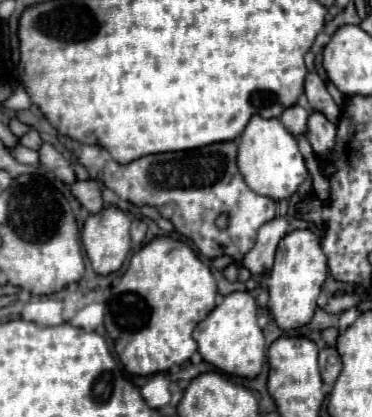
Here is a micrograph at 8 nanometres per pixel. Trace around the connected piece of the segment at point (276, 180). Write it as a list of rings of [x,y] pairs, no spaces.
[[[254,115],[250,119],[250,123],[238,139],[238,167],[252,191],[268,195],[274,201],[292,197],[296,189],[310,177],[304,165],[304,157],[298,151],[296,137],[290,131],[286,131],[280,119],[264,119],[260,115]]]

